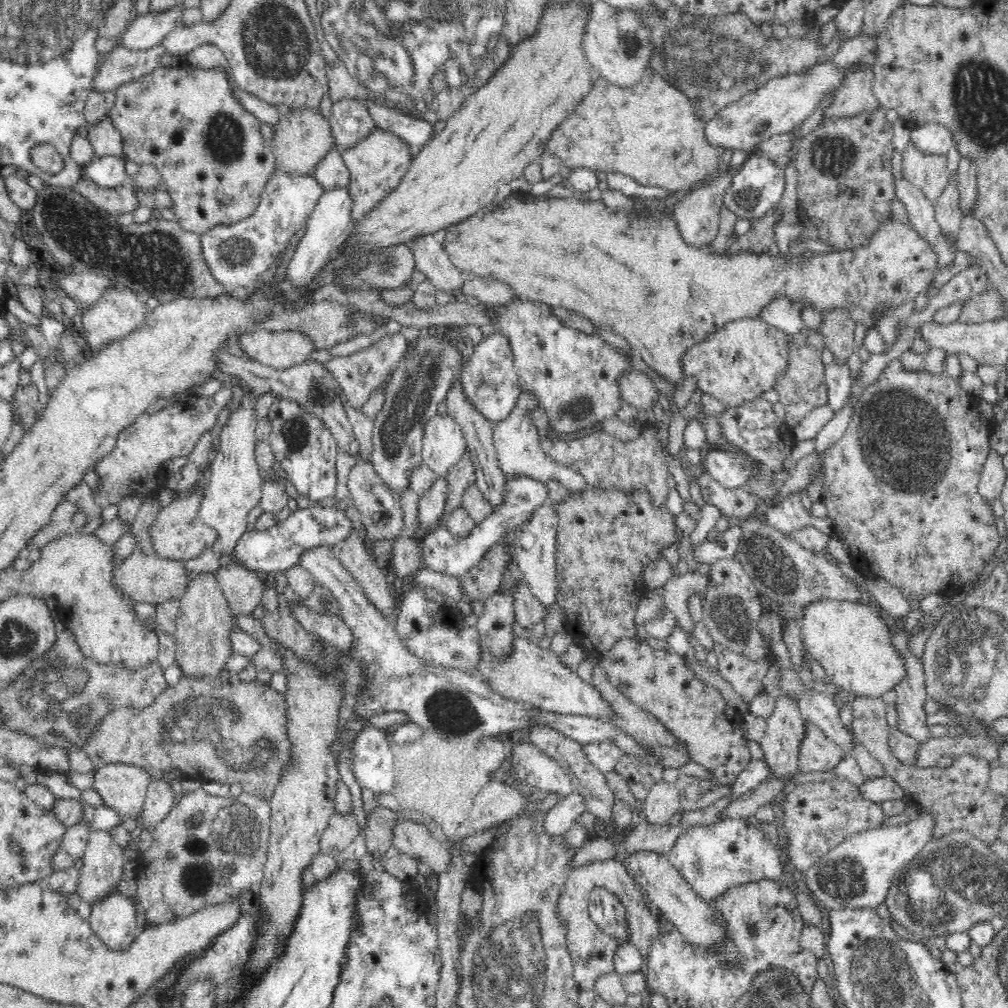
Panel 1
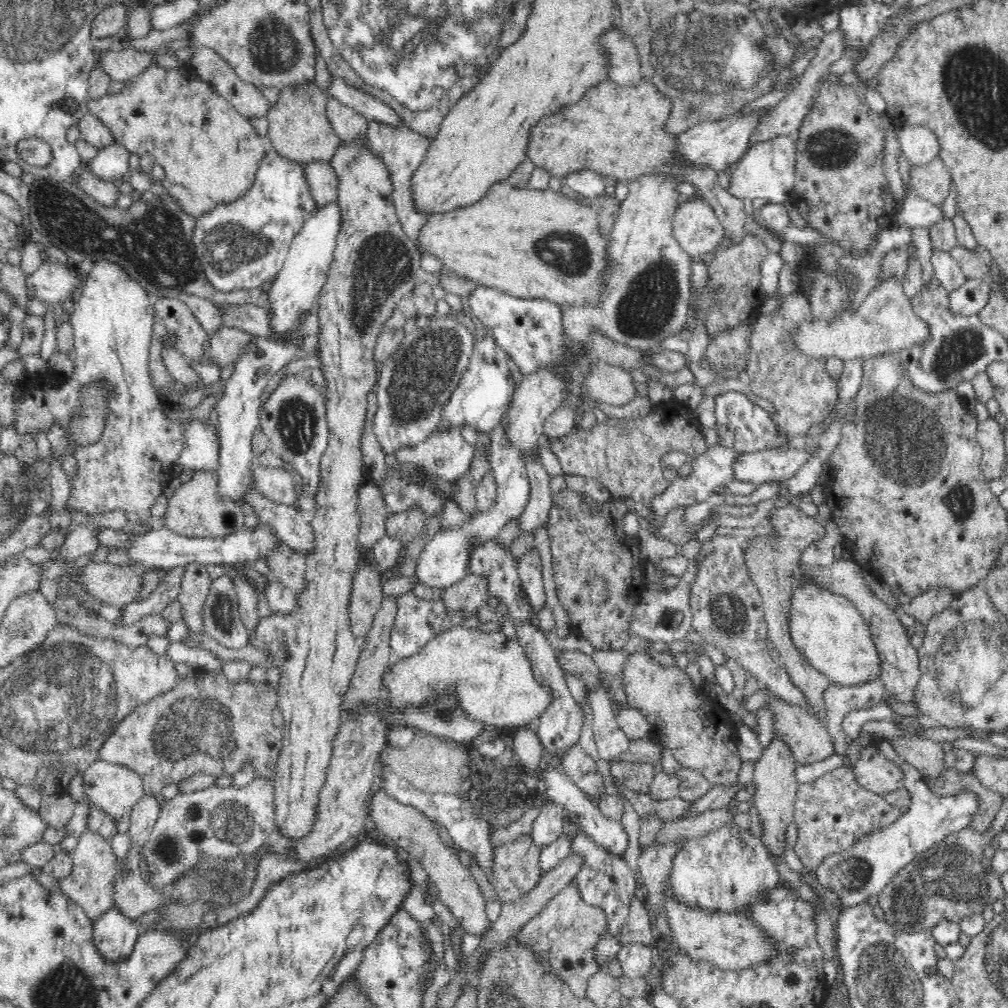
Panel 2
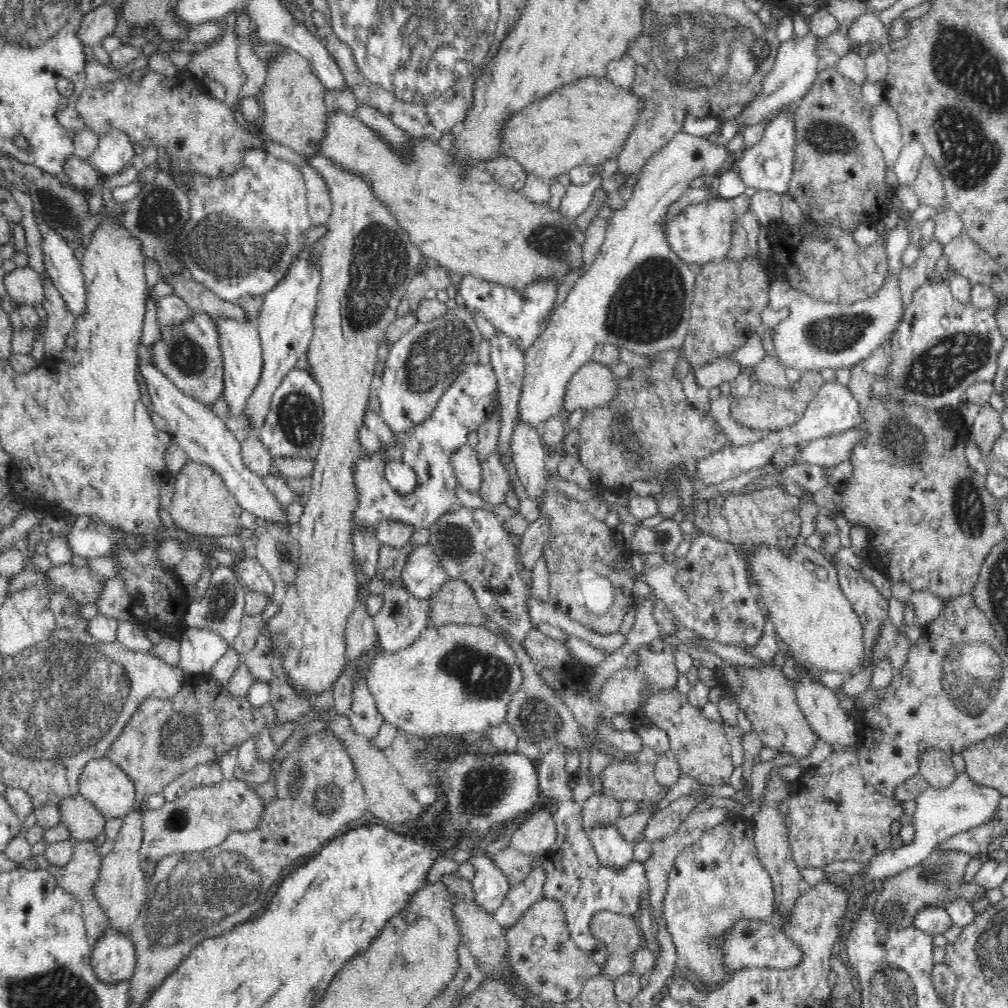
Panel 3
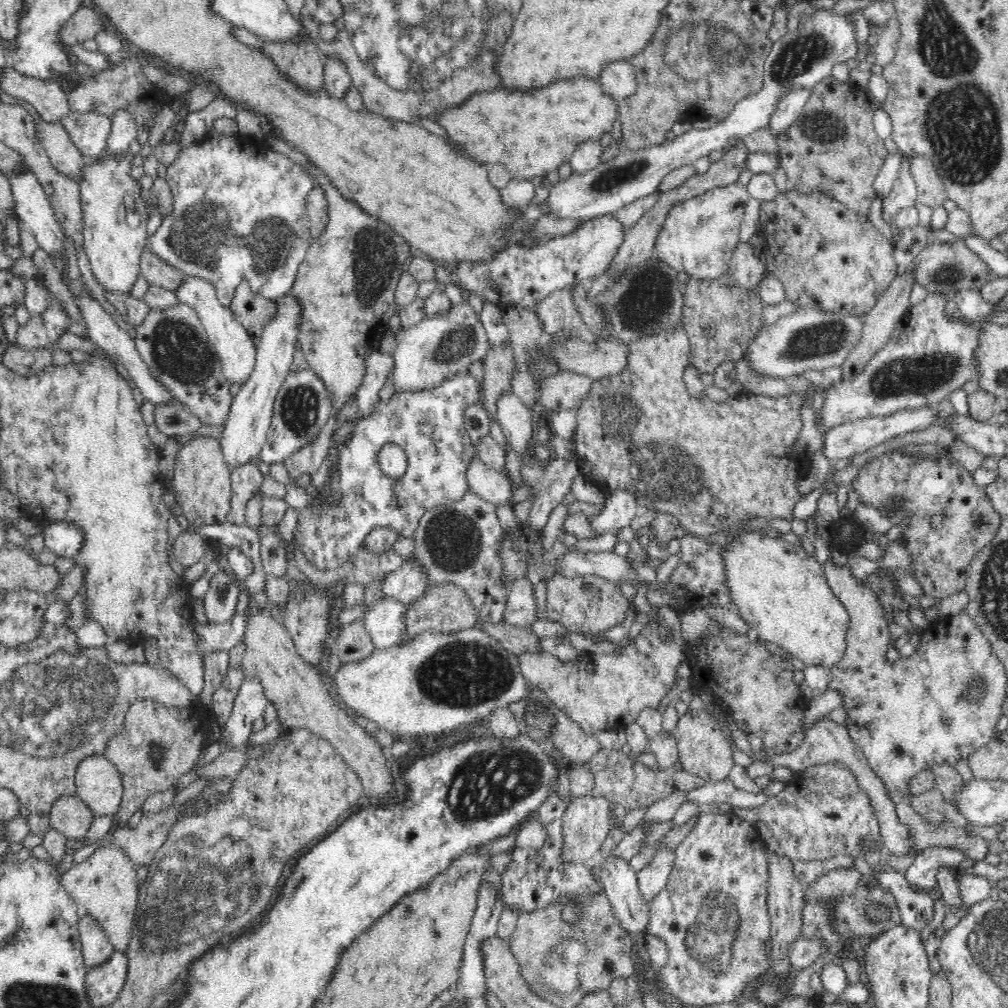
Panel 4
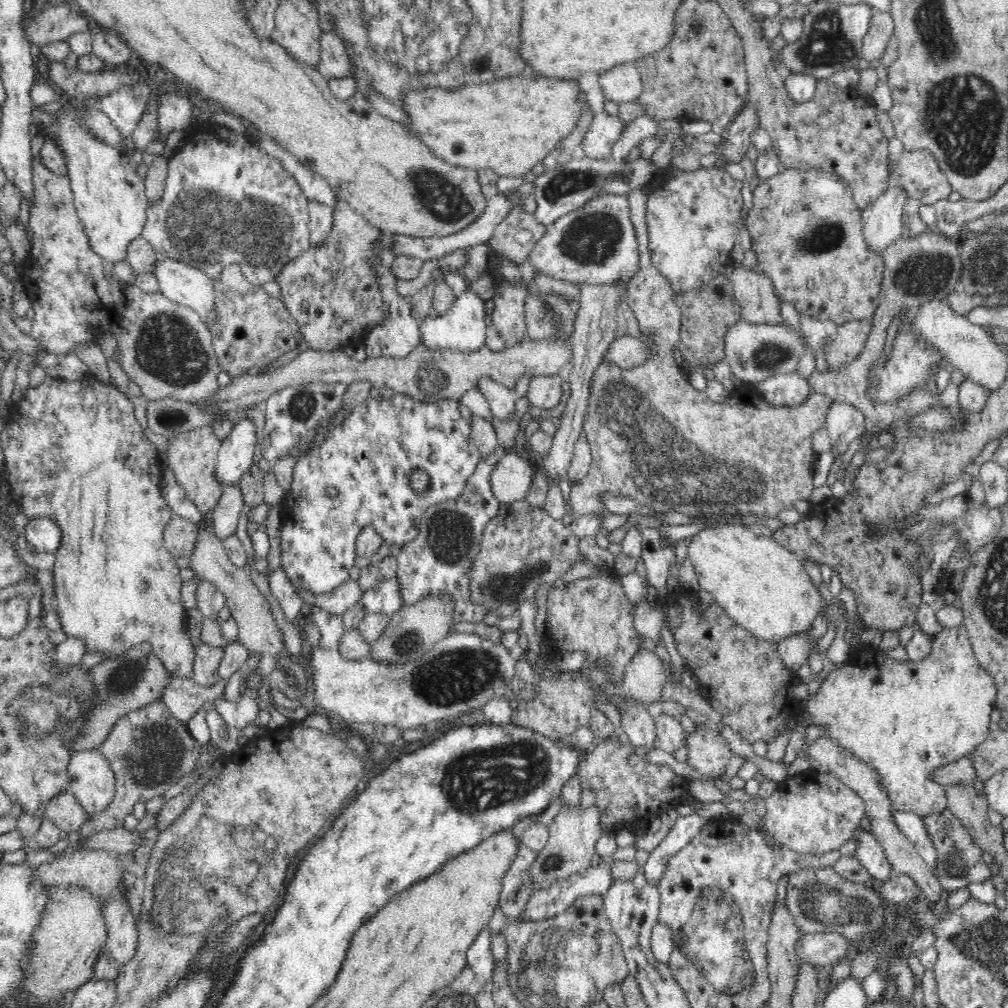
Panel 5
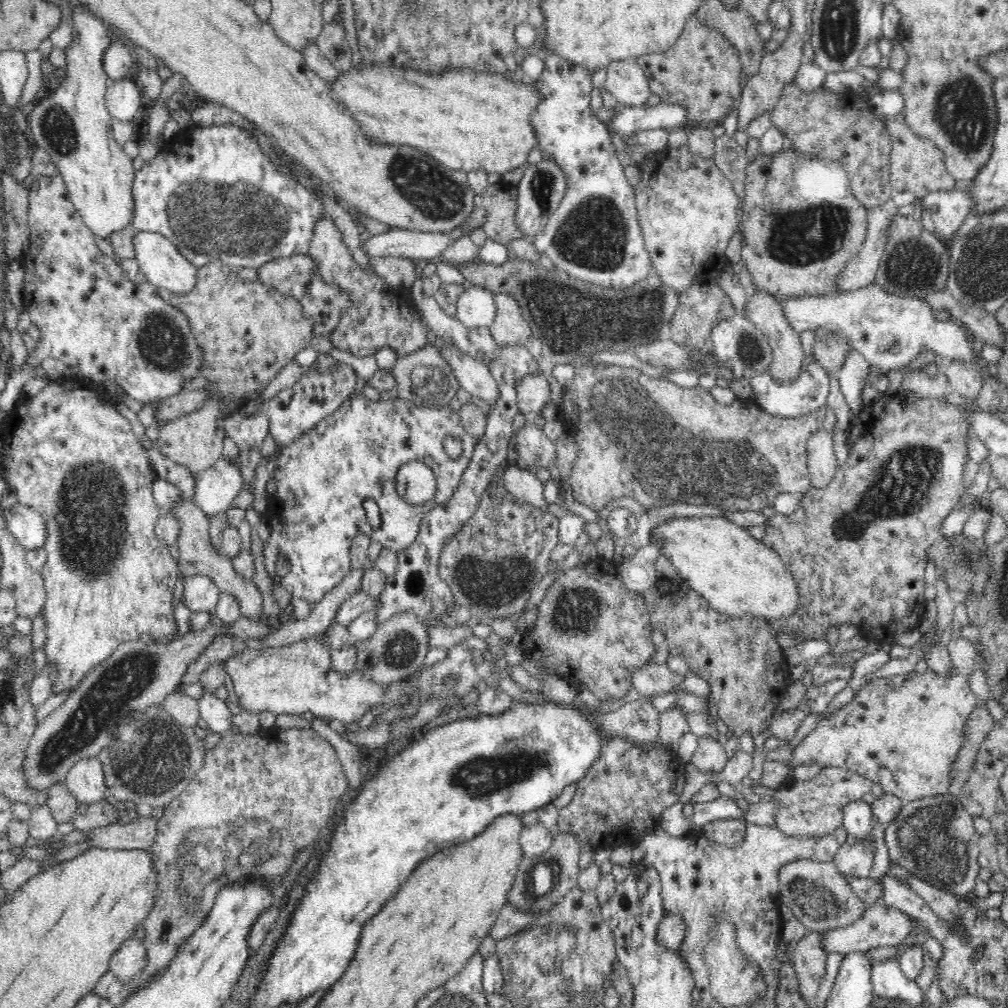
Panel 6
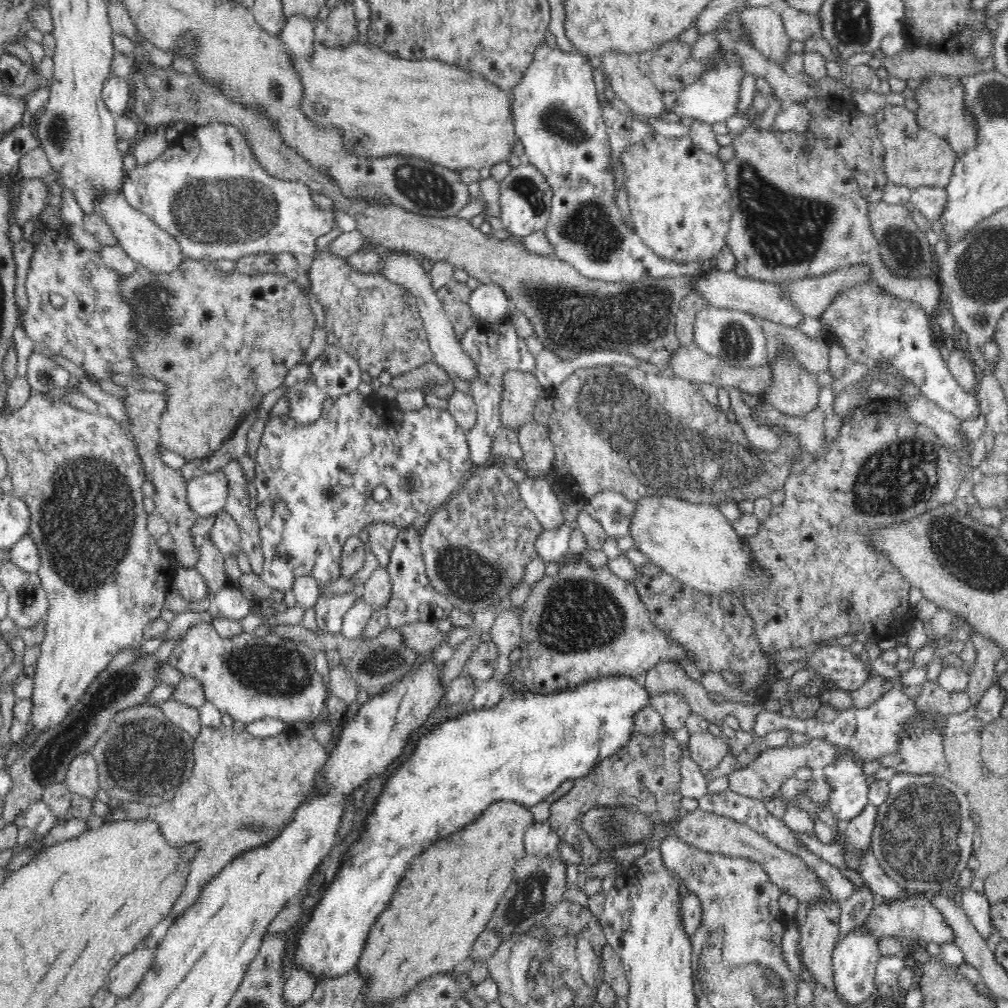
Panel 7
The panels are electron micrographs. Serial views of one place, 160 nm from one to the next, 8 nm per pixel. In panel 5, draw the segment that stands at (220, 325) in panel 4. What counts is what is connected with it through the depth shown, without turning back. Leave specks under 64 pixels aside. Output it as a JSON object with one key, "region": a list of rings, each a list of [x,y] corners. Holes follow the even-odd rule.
{"region":[[[158,254],[159,262],[156,264],[154,276],[157,277],[159,285],[158,291],[161,292],[170,302],[180,304],[180,306],[189,306],[197,312],[202,323],[206,325],[209,321],[217,320],[217,311],[215,310],[215,280],[209,274],[200,271],[198,268],[190,266],[188,263],[182,263],[180,260],[172,260],[168,257],[162,257]]]}

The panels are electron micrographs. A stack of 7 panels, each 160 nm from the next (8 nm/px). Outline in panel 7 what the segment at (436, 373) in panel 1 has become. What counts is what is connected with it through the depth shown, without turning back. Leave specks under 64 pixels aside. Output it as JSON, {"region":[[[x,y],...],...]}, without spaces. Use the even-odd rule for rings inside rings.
{"region":[[[482,284],[472,290],[468,305],[478,323],[496,323],[513,309],[504,290],[496,284]]]}

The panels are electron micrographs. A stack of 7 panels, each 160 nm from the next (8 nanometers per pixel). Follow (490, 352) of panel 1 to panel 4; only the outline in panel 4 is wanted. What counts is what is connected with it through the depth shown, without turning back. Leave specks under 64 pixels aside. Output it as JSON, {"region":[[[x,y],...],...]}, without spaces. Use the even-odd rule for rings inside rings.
{"region":[[[467,371],[447,379],[432,391],[402,392],[394,394],[388,402],[378,402],[370,416],[360,416],[354,421],[350,436],[345,439],[339,449],[335,472],[338,475],[336,486],[328,494],[323,494],[320,488],[314,490],[310,474],[302,474],[295,483],[313,490],[314,499],[306,508],[298,511],[299,520],[294,535],[307,560],[320,570],[334,570],[340,567],[350,556],[363,545],[364,538],[375,527],[388,527],[396,531],[398,536],[412,537],[418,529],[420,520],[430,510],[437,506],[460,500],[469,490],[466,469],[476,449],[471,443],[464,414],[468,405],[478,405],[481,388],[478,380]],[[386,443],[401,446],[407,456],[407,469],[404,475],[394,479],[382,472],[379,467],[378,454]]]}

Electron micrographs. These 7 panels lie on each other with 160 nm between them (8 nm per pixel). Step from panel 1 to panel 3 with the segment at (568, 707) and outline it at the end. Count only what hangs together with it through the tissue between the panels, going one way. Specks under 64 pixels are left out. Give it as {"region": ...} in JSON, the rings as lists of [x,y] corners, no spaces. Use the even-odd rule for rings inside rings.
{"region":[[[430,625],[414,644],[398,652],[381,651],[372,657],[365,681],[376,699],[376,706],[384,721],[391,722],[411,739],[436,736],[464,736],[486,734],[507,719],[508,704],[522,688],[524,673],[516,652],[504,641],[482,625]]]}

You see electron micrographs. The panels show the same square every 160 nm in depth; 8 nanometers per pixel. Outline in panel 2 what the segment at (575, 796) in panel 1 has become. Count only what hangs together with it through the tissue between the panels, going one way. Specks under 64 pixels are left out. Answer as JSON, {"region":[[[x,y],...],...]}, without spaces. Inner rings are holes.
{"region":[[[553,801],[544,806],[533,821],[532,843],[540,846],[552,844],[562,834],[567,833],[566,812],[562,805]]]}

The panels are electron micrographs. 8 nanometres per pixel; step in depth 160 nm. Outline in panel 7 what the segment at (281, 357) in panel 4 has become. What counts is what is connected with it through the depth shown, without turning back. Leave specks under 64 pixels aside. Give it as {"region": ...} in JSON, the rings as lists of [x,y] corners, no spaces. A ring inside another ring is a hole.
{"region":[[[224,469],[192,478],[187,482],[187,501],[198,516],[210,516],[223,510],[228,494],[228,479]]]}

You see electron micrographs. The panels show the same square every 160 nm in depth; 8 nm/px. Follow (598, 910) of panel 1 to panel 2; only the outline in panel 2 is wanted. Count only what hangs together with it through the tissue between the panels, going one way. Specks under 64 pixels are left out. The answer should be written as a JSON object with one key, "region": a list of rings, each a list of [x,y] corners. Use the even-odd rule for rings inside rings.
{"region":[[[569,825],[566,828],[570,838],[570,852],[581,856],[585,861],[581,872],[575,878],[578,891],[580,891],[580,895],[586,904],[591,907],[600,907],[605,911],[607,932],[602,934],[602,940],[594,948],[594,961],[602,969],[608,962],[617,958],[618,951],[621,948],[616,936],[620,932],[620,926],[623,926],[629,917],[631,900],[634,898],[634,890],[636,890],[637,885],[636,879],[622,858],[608,853],[589,834],[582,832],[579,828],[574,826],[571,829]]]}

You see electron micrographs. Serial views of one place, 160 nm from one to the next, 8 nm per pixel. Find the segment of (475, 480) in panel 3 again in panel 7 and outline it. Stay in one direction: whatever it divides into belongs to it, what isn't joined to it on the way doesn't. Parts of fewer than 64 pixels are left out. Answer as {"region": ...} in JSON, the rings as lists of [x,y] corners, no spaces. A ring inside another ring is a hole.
{"region":[[[539,475],[526,476],[517,484],[517,487],[521,499],[536,515],[543,529],[554,530],[566,524],[562,516],[562,505],[546,478]]]}

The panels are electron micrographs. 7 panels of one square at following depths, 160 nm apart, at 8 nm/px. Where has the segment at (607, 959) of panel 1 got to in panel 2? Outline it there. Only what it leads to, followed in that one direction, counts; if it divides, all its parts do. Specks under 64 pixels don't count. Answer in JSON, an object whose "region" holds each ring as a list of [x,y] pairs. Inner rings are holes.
{"region":[[[576,880],[570,881],[554,898],[551,898],[544,908],[534,918],[523,924],[516,933],[518,943],[530,947],[532,953],[538,953],[540,961],[548,963],[548,971],[558,975],[575,996],[583,998],[586,993],[589,978],[600,970],[610,974],[620,972],[618,959],[613,959],[600,969],[594,961],[594,948],[602,940],[602,934],[607,932],[605,911],[600,907],[591,907],[582,899]],[[634,897],[631,900],[627,922],[620,926],[620,932],[616,936],[621,945],[628,943],[650,945],[654,942],[652,938],[655,932],[644,905],[644,901],[640,898]]]}

